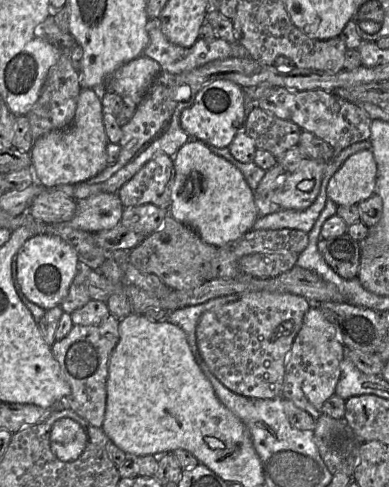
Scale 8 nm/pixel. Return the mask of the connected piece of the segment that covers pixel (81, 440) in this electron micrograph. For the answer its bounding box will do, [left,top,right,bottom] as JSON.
[50,418,88,462]

